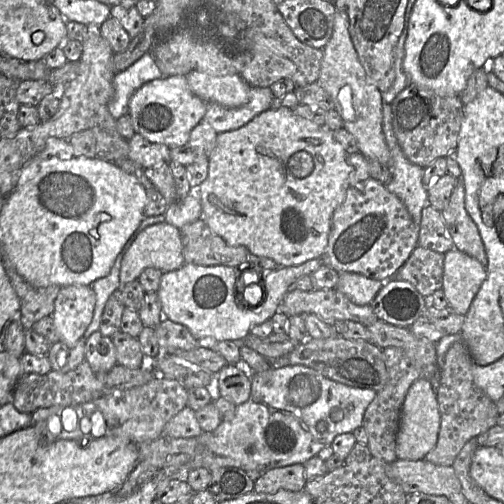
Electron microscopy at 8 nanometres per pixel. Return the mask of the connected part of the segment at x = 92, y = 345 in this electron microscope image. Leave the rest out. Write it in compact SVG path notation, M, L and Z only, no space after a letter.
M96 331L85 342L85 361L91 369L107 373L117 365L116 350L111 338Z

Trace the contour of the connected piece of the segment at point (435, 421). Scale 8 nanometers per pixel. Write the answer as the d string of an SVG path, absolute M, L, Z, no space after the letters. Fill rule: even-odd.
M417 379L409 388L401 409L400 425L396 435L396 454L401 460L422 460L435 447L441 416L436 392L430 381Z

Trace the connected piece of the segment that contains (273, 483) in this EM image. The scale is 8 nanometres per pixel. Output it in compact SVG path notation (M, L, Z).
M292 464L265 472L254 481L254 492L274 494L279 490L301 491L306 485L304 464Z

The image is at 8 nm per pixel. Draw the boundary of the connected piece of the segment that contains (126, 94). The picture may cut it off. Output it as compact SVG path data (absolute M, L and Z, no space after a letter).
M150 52L144 54L126 70L117 73L113 79L114 94L108 104L112 117L117 120L129 114L129 100L133 93L144 84L162 77Z

